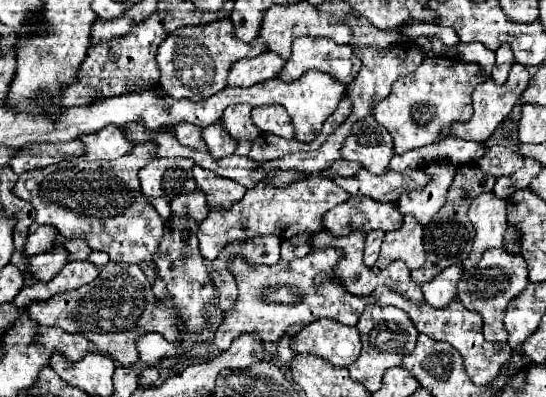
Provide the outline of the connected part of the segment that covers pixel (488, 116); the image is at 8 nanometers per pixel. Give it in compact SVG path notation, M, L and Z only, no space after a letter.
M512 64L512 70L510 70L510 76L504 84L494 84L491 78L488 78L486 82L478 84L478 88L474 90L472 94L472 102L474 102L474 116L468 120L468 122L462 122L462 124L452 124L450 128L444 128L442 130L442 136L446 134L454 134L462 140L476 140L476 142L484 142L488 140L494 130L504 122L504 118L512 112L514 104L518 102L522 90L526 88L526 84L530 82L530 72L526 66L522 64Z

